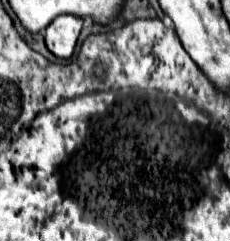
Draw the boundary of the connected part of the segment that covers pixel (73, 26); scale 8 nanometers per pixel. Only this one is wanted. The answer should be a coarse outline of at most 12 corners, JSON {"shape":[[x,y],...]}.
{"shape":[[60,16],[46,28],[46,46],[70,58],[82,30],[76,16]]}

